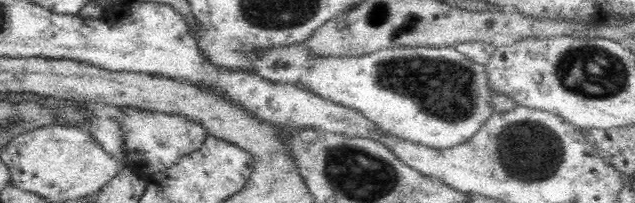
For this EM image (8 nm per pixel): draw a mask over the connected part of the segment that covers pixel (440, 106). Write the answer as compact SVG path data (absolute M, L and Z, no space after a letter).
M303 44L263 50L255 58L254 71L272 82L306 85L323 99L359 110L376 127L425 146L444 149L460 145L475 135L493 113L485 66L467 59L454 47L393 47L361 57L311 58Z

